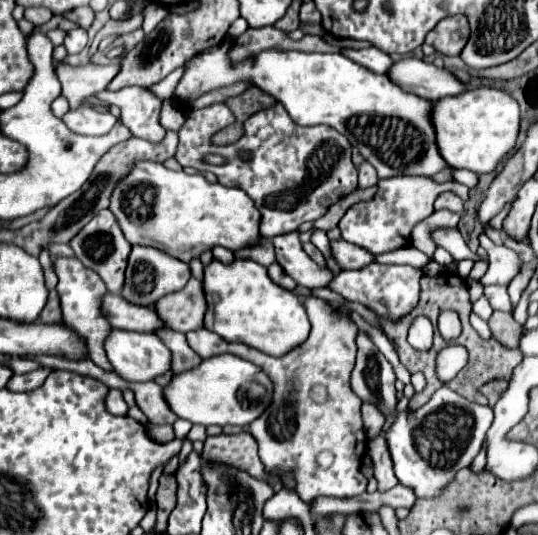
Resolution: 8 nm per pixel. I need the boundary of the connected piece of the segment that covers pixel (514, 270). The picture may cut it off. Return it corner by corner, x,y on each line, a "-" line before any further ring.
486,232
480,234
480,246
484,246
488,250
490,268
488,268
488,272
478,282
482,286
490,286
490,284
510,284
510,280
518,274
518,268
522,264
522,260
516,256
516,252
508,250
506,246
496,246
486,236

